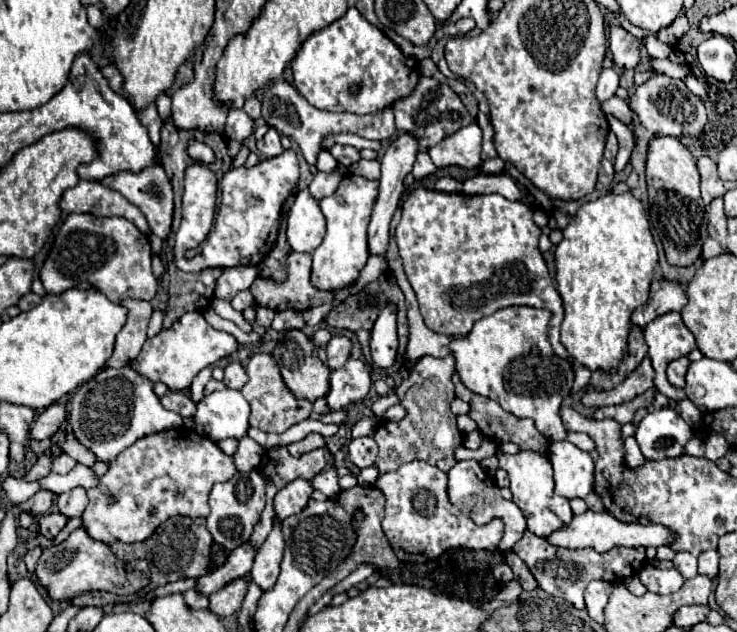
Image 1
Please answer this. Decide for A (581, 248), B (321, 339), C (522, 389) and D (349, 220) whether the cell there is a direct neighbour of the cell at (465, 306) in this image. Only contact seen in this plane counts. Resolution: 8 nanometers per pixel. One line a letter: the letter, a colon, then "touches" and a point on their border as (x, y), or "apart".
A: touches (562, 320)
B: apart
C: touches (520, 305)
D: apart

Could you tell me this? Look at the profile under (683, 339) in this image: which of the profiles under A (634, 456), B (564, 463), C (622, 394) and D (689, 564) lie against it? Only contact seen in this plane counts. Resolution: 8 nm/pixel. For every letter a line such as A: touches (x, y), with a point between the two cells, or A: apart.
A: apart
B: apart
C: touches (653, 370)
D: apart

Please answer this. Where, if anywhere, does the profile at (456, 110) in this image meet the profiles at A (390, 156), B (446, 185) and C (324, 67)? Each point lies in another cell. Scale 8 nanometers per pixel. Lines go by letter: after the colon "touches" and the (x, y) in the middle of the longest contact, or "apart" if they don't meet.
A: touches (411, 134)
B: apart
C: touches (407, 95)

